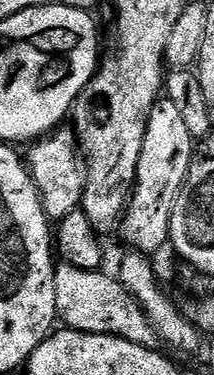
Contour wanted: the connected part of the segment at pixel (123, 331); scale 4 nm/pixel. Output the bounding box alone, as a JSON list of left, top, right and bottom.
[55,264,161,349]

